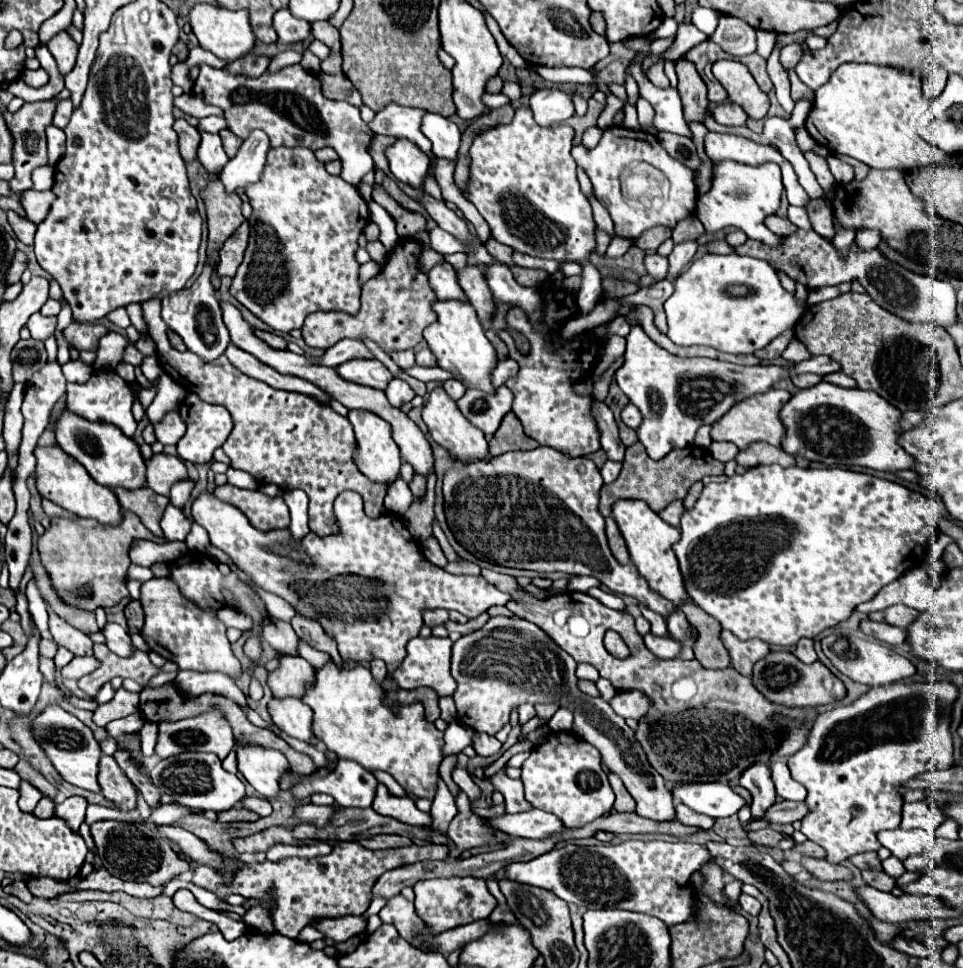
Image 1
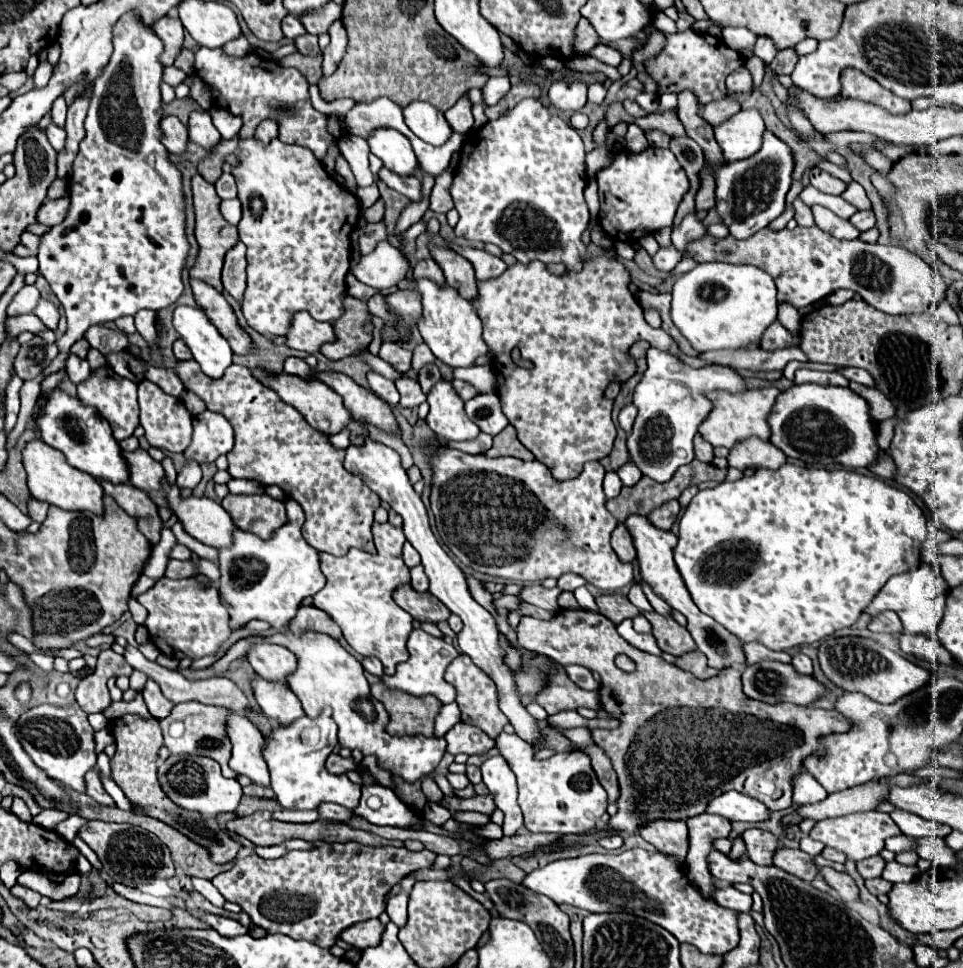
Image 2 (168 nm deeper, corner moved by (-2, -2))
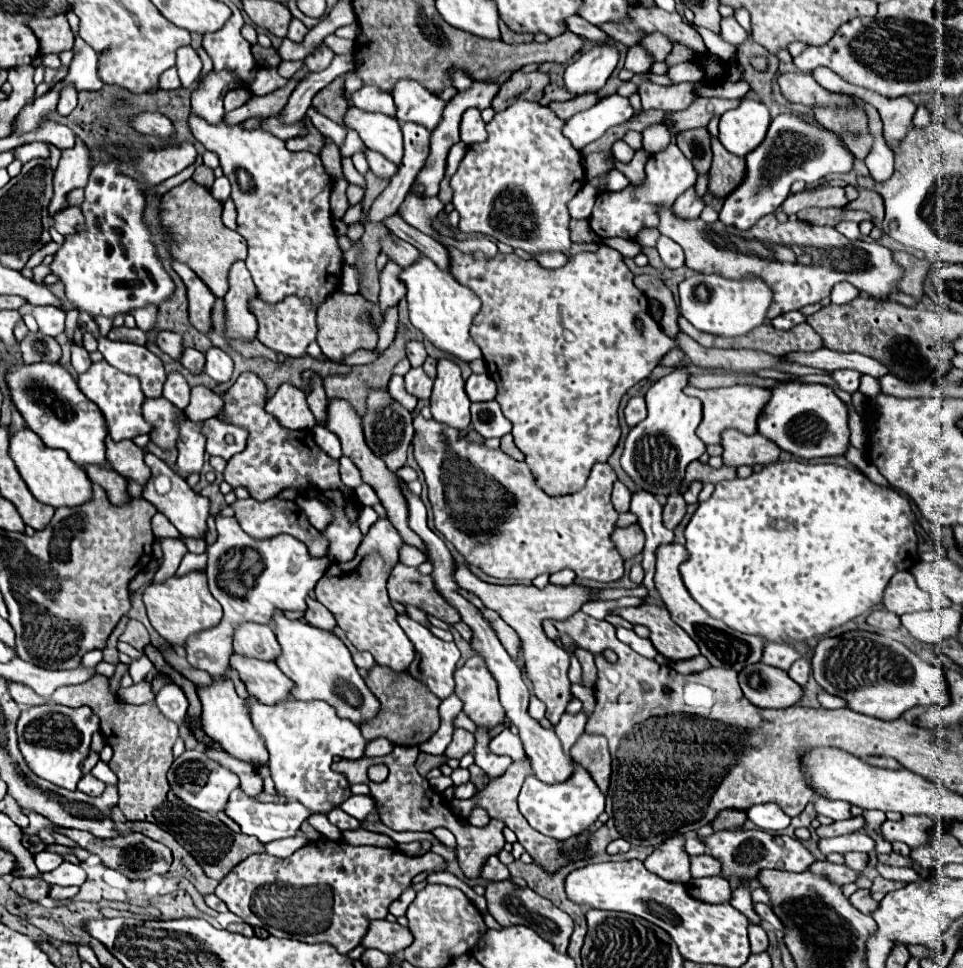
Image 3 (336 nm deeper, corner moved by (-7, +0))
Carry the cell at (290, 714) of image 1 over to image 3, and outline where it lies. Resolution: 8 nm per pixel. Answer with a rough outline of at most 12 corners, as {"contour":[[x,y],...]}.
{"contour":[[232,654],[248,694],[262,704],[292,698],[294,682],[274,662]]}

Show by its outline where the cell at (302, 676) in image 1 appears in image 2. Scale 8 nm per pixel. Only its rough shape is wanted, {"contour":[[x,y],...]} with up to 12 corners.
{"contour":[[253,644],[245,658],[257,674],[285,682],[297,668],[287,648]]}

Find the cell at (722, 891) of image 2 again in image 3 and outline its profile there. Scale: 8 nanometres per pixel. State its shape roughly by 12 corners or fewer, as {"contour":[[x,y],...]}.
{"contour":[[722,876],[694,878],[688,888],[694,898],[724,904],[732,886]]}

